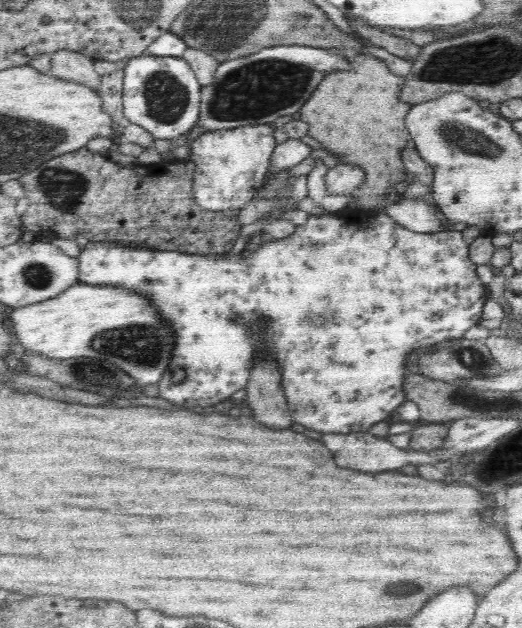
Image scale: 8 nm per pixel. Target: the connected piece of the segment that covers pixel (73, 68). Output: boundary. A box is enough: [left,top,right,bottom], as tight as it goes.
[51,49,101,91]

